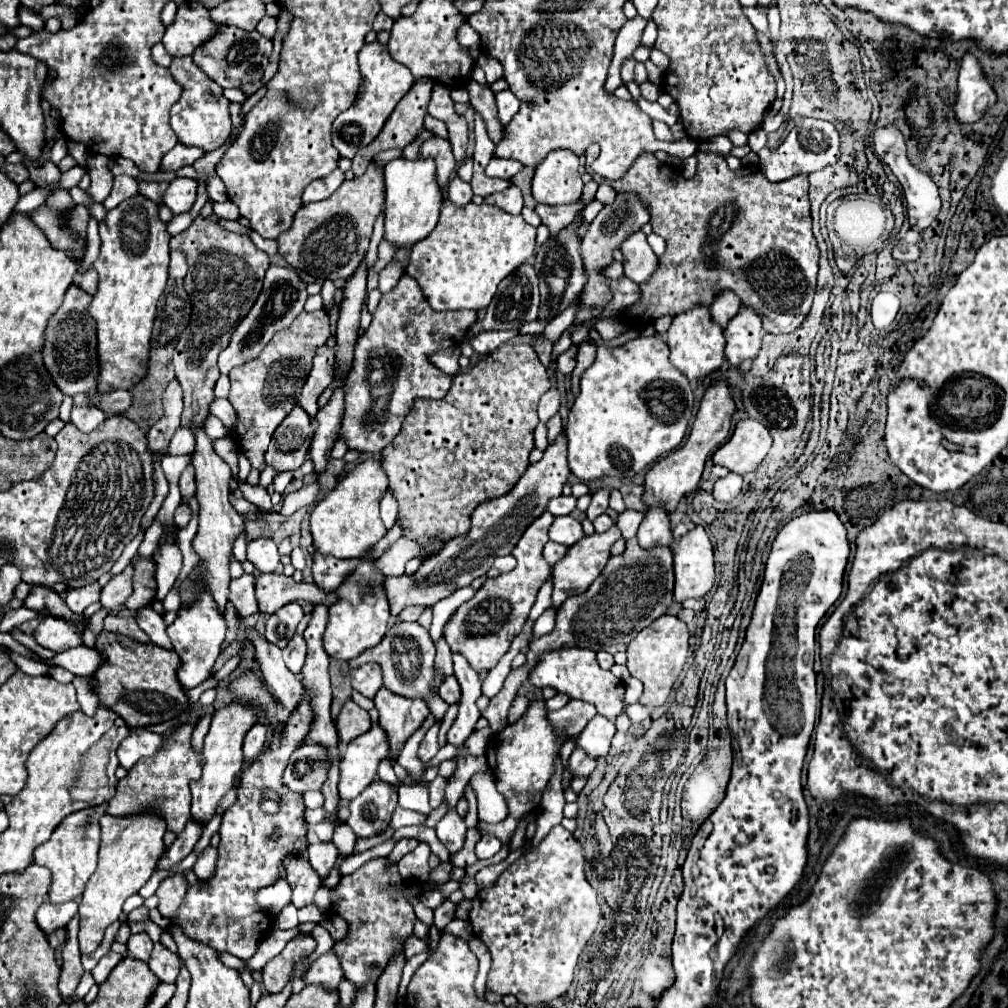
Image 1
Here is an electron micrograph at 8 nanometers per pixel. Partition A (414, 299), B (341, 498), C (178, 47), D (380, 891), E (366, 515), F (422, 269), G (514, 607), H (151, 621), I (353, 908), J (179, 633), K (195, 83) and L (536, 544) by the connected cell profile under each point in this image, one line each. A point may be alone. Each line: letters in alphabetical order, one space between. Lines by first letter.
A
B E
C
D I
F
G L
H
J
K

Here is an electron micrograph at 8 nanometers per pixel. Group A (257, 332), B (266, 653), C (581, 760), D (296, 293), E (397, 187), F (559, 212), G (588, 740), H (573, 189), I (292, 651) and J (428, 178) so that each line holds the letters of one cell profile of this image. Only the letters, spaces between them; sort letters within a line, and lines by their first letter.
A D
B
C
E J
F
G
H
I

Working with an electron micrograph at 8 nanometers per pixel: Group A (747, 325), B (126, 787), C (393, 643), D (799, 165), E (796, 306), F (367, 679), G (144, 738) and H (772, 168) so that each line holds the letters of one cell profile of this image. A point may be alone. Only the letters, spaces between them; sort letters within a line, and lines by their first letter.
A
B
C
D H
E
F
G

